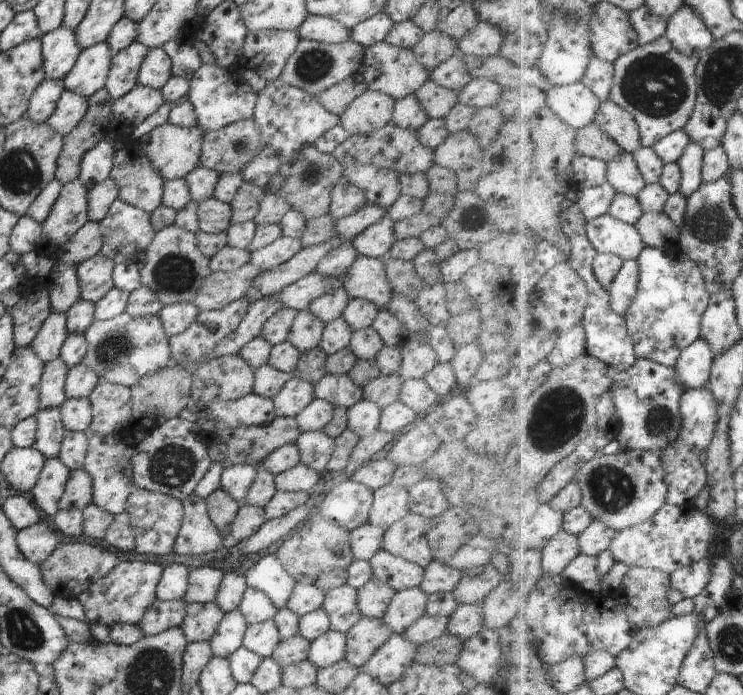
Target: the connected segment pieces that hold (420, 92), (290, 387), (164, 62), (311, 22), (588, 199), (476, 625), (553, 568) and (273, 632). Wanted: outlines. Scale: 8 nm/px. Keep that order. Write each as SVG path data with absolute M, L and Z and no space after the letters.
M428 79L415 92L420 106L430 119L443 119L458 103L459 92L454 92Z
M292 377L273 398L277 417L295 418L315 399L315 385Z
M162 47L148 49L138 71L138 85L160 91L171 76L171 60L164 49Z
M310 11L306 20L296 30L301 40L319 43L340 43L349 40L349 30L330 17L314 15Z
M610 181L602 186L586 188L580 193L580 201L586 222L592 222L595 218L608 215L610 208L619 192Z
M458 605L456 610L448 617L446 634L466 641L482 629L481 605Z
M560 531L543 550L544 572L562 575L582 553L580 536Z
M273 621L248 625L243 638L243 647L260 658L270 658L282 639Z

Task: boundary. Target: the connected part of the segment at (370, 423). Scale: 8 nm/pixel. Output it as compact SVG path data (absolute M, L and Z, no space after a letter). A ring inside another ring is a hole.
M360 399L347 409L348 429L359 438L370 436L379 428L381 408L368 399Z

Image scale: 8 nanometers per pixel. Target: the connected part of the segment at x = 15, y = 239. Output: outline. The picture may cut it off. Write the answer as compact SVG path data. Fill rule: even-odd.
M27 214L19 217L9 236L11 251L18 256L39 250L42 247L42 225Z

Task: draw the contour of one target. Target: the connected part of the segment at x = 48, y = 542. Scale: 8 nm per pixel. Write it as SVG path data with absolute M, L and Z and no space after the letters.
M38 521L32 526L24 528L24 530L17 531L15 541L20 552L34 566L38 567L42 562L46 562L46 558L59 545L56 533L52 532L43 521Z

